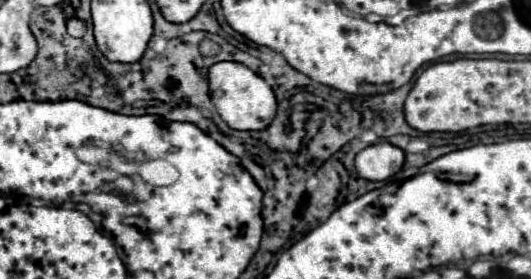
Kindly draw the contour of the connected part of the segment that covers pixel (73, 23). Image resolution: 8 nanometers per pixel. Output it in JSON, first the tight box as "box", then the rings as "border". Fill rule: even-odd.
{"box":[68,18,86,38],"border":[[[70,18],[68,20],[68,34],[74,38],[82,38],[86,34],[86,24],[78,18]]]}

